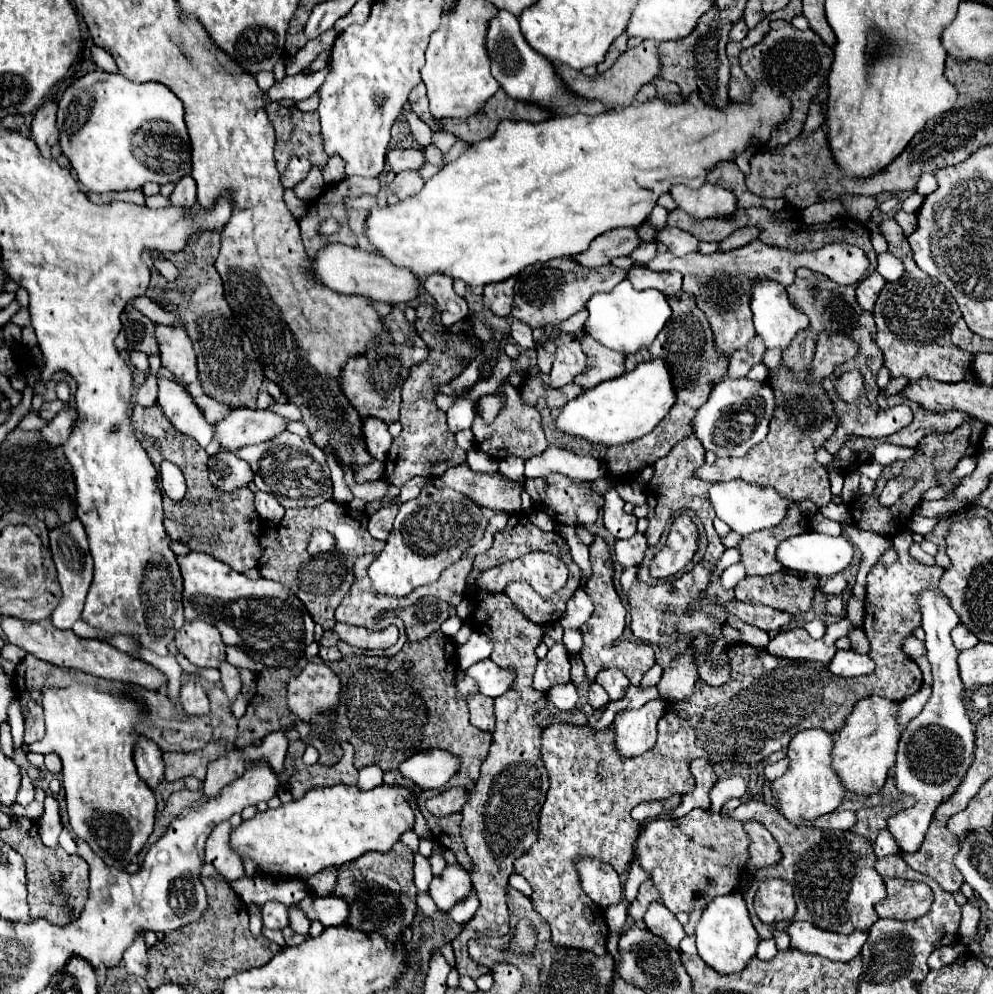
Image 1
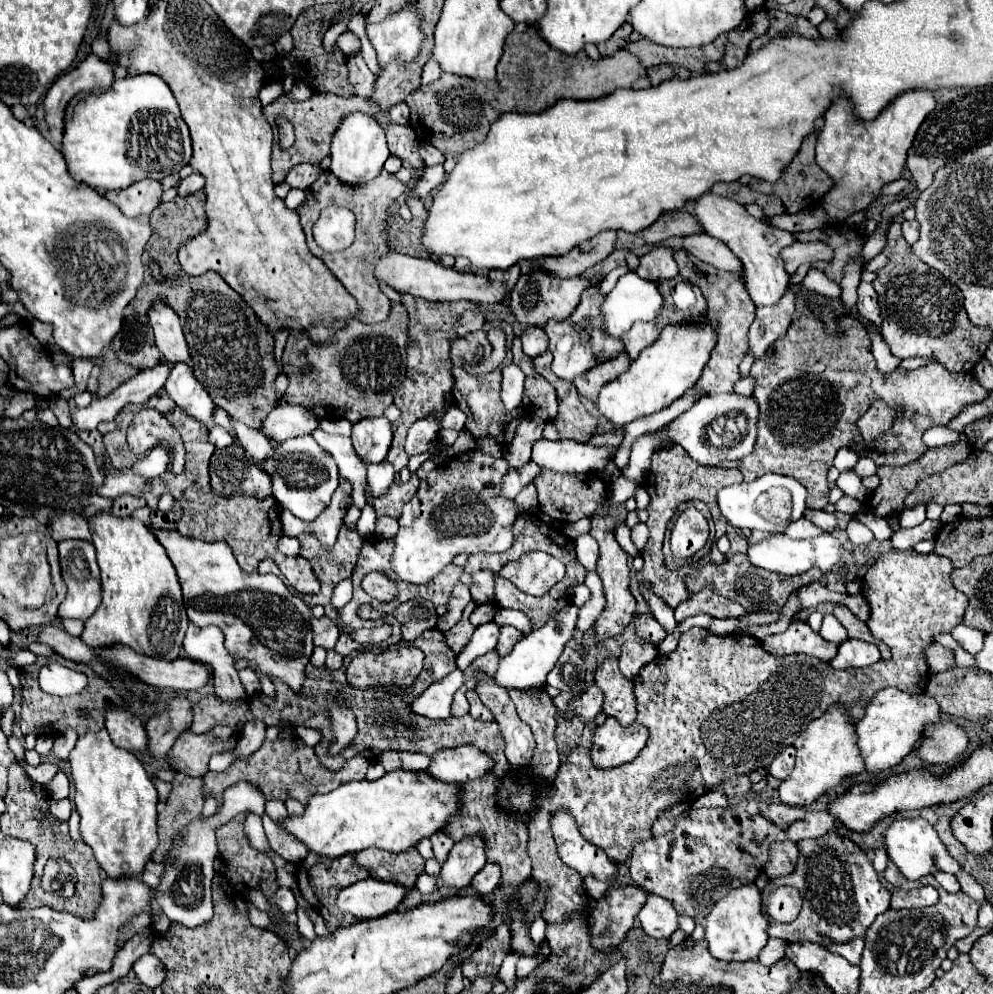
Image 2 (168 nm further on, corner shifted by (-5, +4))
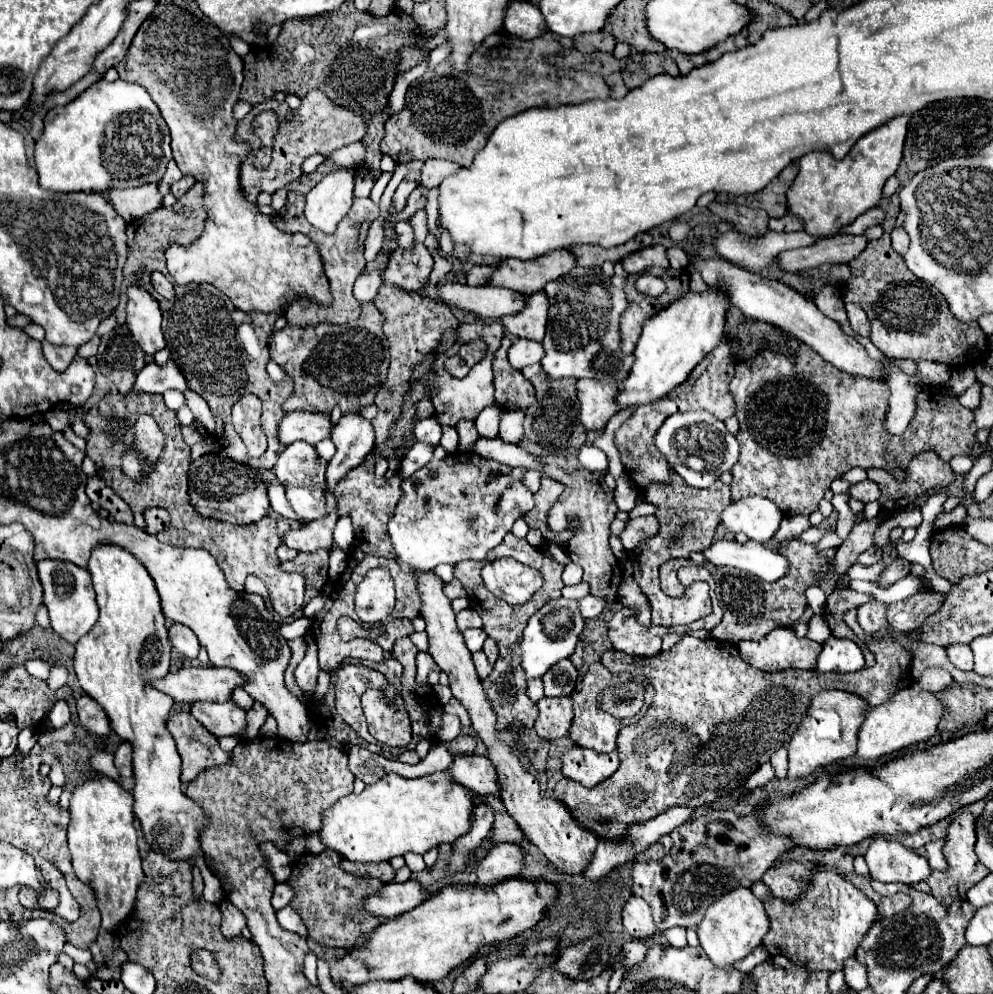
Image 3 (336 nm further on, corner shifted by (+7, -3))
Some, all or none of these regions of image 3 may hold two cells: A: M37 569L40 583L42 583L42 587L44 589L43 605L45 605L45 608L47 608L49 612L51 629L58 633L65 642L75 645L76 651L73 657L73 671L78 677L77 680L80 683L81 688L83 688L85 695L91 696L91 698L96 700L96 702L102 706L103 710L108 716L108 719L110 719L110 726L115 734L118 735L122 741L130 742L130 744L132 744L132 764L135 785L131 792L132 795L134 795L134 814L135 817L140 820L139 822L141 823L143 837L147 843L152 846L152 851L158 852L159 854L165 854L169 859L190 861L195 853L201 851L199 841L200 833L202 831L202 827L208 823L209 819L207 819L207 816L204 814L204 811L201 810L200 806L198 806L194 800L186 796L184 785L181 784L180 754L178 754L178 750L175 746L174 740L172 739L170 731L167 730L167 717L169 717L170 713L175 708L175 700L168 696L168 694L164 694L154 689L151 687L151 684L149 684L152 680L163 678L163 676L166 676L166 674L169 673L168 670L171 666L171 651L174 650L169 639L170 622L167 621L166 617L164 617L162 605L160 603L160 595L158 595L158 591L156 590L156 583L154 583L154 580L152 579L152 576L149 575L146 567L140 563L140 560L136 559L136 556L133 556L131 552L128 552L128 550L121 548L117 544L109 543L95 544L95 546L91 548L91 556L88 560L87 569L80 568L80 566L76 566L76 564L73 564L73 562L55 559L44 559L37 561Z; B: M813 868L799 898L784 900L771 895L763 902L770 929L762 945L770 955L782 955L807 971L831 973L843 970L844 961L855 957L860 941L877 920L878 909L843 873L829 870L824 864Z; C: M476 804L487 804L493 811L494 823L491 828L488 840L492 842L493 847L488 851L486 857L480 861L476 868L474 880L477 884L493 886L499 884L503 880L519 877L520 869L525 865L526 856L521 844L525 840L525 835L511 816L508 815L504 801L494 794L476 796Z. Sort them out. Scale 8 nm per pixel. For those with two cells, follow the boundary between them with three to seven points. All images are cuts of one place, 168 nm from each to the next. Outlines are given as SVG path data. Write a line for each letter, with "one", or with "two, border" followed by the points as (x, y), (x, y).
A: two, border (87, 568), (98, 606), (98, 616), (91, 627), (75, 642), (75, 645)
B: one
C: two, border (493, 846), (500, 843), (513, 843), (520, 846)

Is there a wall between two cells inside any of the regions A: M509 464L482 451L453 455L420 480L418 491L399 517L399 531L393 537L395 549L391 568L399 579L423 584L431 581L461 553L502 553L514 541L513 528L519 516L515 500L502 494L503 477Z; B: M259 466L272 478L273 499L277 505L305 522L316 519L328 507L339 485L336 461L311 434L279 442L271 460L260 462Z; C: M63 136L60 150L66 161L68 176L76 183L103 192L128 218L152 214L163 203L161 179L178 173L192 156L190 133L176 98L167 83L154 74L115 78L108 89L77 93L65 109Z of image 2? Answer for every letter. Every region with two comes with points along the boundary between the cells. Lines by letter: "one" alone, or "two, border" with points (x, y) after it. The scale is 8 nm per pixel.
A: one
B: one
C: two, border (160, 181), (152, 178), (143, 178), (126, 187), (109, 189), (104, 193)

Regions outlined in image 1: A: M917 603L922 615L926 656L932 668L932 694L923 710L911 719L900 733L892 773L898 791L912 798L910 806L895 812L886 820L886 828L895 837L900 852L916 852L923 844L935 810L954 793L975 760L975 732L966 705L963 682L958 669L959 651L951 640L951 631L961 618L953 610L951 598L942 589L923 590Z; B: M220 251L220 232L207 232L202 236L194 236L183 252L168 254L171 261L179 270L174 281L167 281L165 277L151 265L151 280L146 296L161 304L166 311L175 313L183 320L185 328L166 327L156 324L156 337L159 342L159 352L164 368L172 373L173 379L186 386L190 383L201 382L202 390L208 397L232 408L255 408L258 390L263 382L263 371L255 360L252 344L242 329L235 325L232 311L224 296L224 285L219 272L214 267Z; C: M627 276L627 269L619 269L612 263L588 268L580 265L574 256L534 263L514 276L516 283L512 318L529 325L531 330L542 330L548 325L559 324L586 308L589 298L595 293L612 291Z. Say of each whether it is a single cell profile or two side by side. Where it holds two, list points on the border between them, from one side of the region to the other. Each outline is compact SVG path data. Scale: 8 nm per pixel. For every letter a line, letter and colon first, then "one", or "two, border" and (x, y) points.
A: one
B: two, border (185, 327), (196, 354), (200, 380)
C: one

